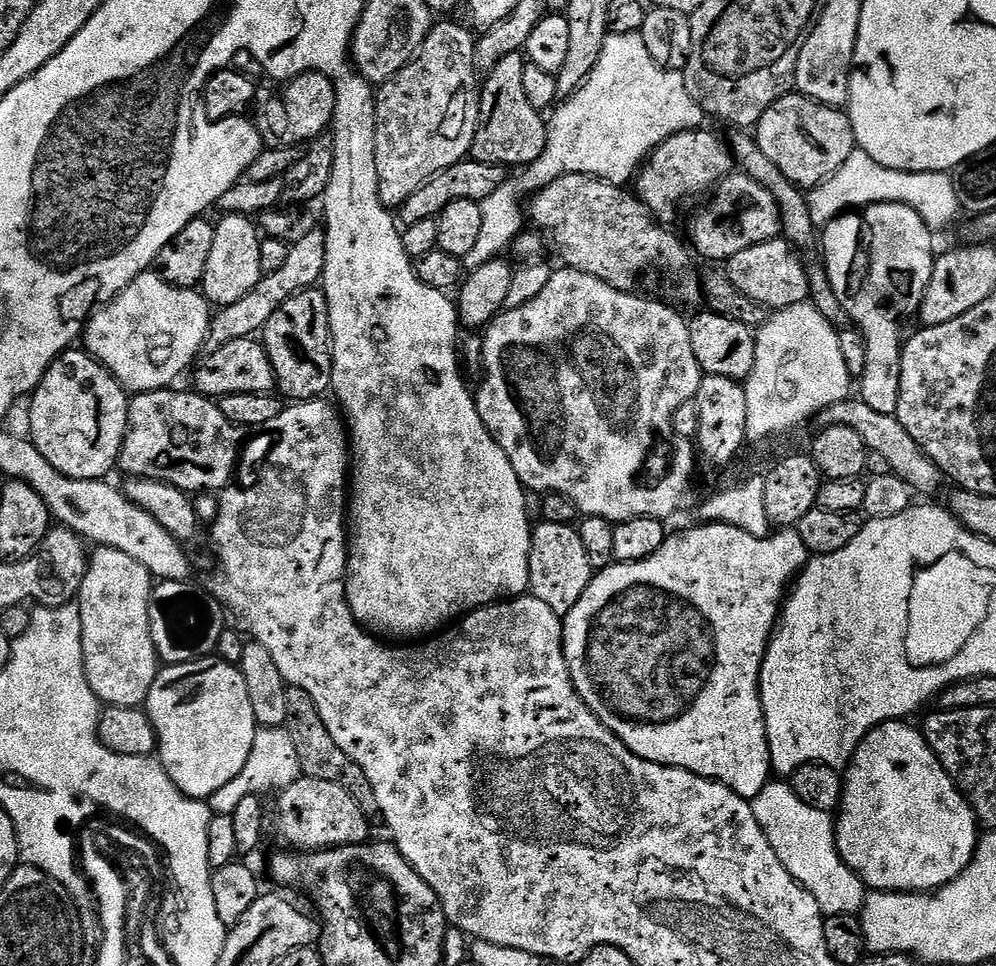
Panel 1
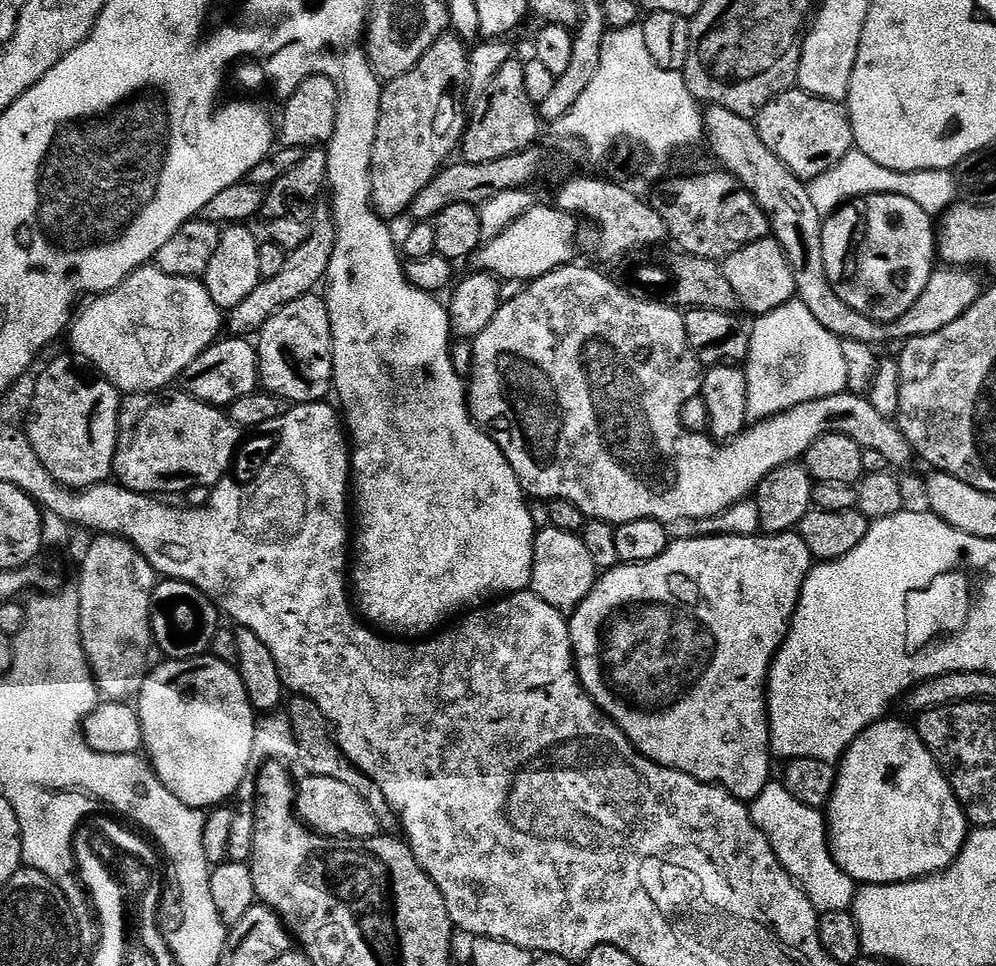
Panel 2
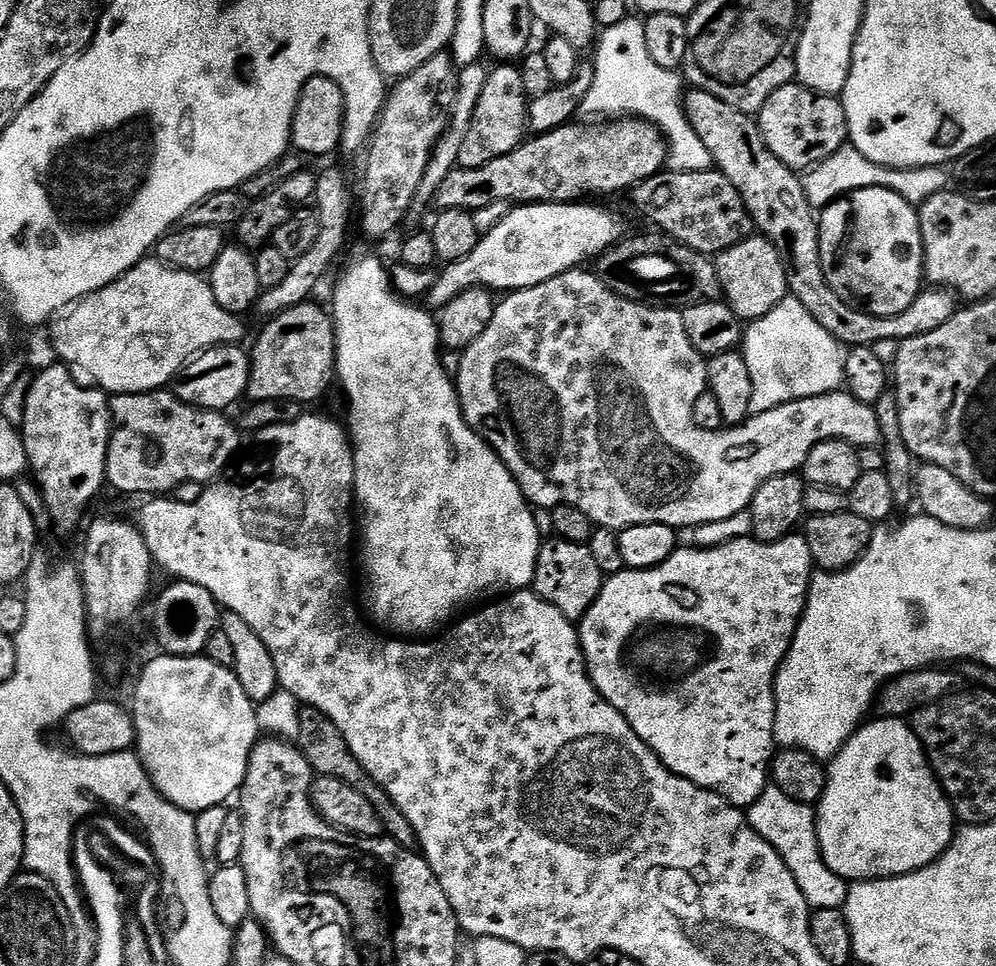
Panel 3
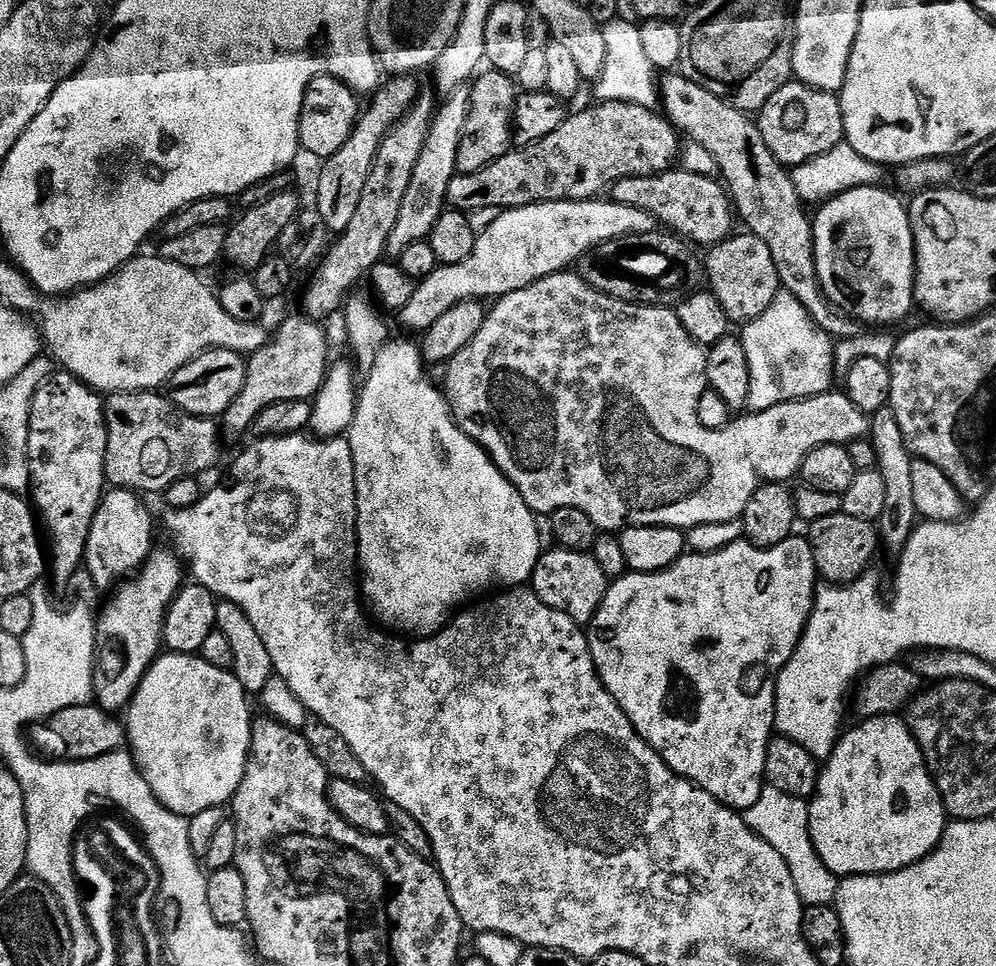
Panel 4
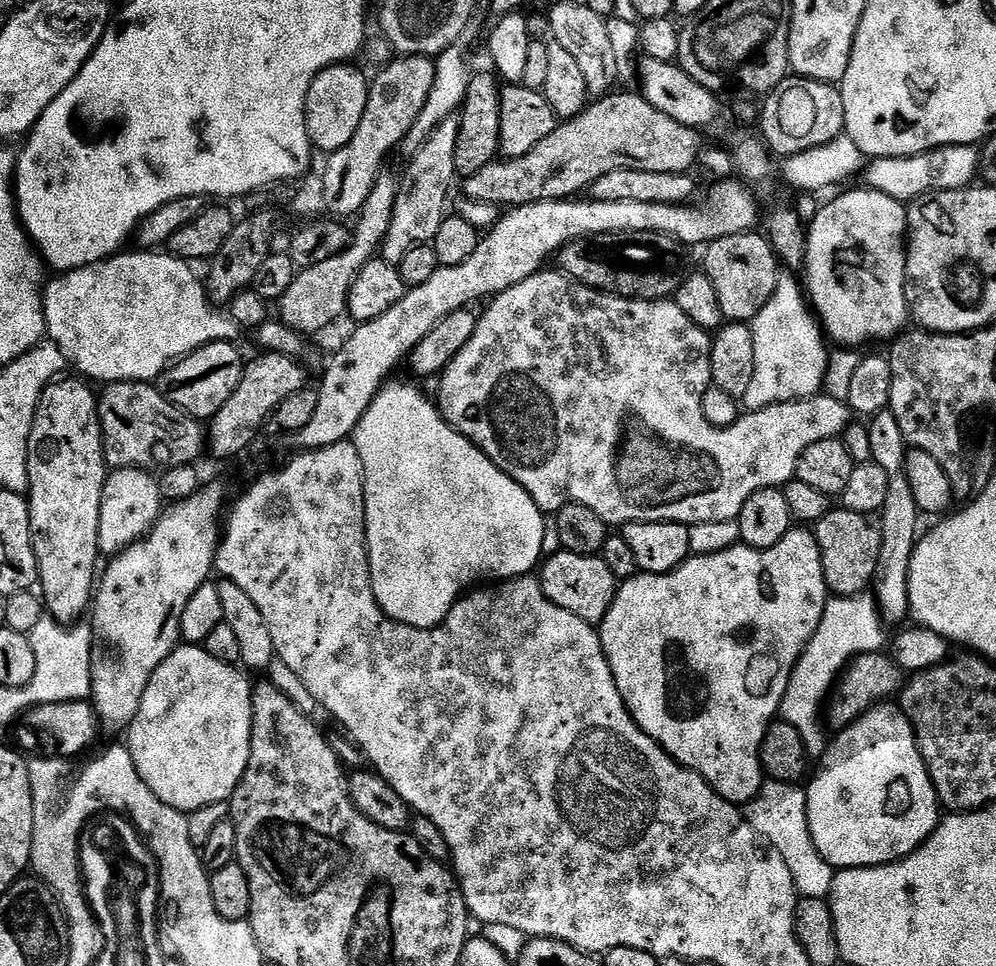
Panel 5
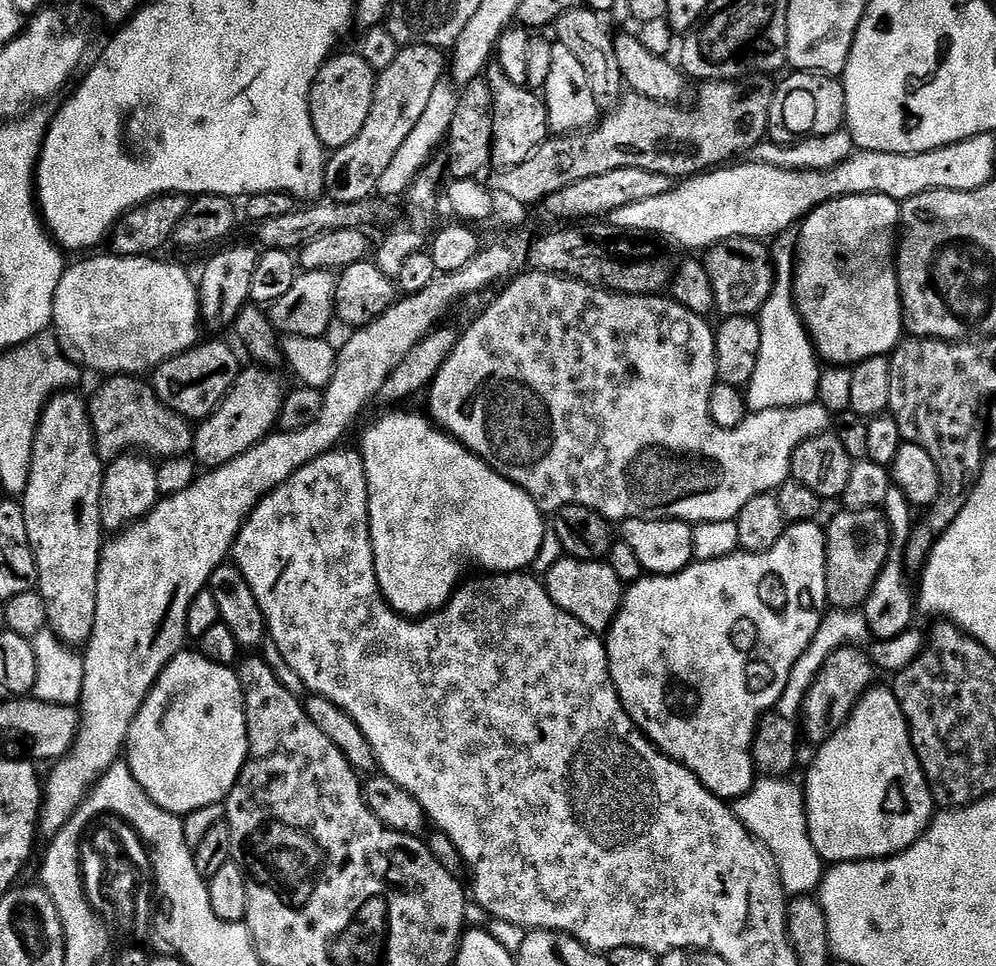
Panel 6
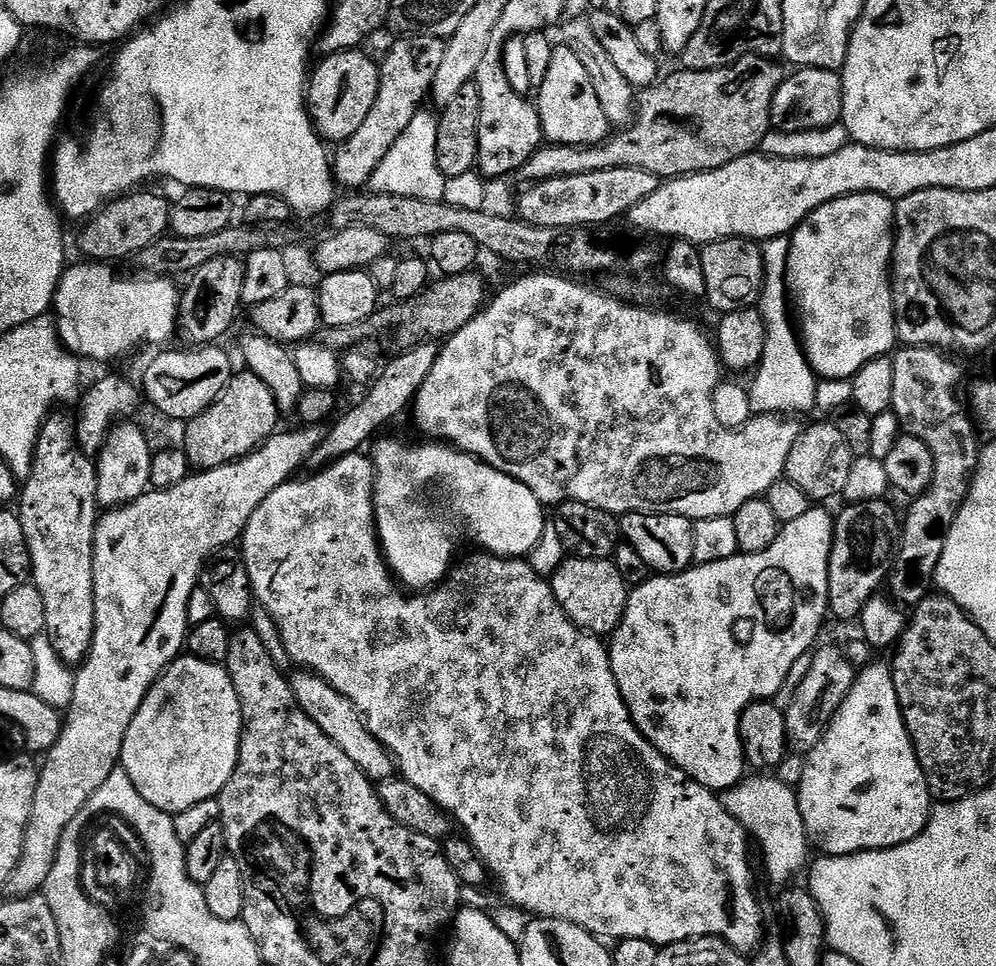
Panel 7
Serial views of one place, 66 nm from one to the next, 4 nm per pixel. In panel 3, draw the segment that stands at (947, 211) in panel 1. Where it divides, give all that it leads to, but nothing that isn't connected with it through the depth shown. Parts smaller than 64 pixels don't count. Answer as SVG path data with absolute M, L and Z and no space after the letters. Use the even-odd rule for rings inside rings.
M845 146L837 150L830 158L823 160L803 173L802 183L804 193L810 202L810 206L817 210L823 210L836 200L857 192L863 188L889 188L894 190L902 198L906 198L914 205L921 205L934 194L945 191L950 184L950 176L943 167L918 168L915 170L901 170L899 168L887 168L881 164L870 162L857 148Z

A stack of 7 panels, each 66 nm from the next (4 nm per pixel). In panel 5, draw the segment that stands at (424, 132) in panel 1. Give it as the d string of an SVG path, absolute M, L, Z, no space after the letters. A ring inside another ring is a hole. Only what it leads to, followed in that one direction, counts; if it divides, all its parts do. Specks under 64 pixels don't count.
M388 170L381 171L380 177L376 179L370 190L370 198L366 198L358 214L358 219L355 221L356 232L354 228L354 235L348 247L334 258L326 258L326 262L318 262L318 266L297 271L294 282L290 282L290 290L286 290L286 294L282 294L278 302L280 323L301 334L324 332L340 315L343 317L347 313L350 286L354 286L354 278L358 278L358 270L362 270L362 266L366 266L366 262L381 251L381 244L390 227L391 212L394 210L395 199L398 198L399 186L400 180L396 176L392 177Z

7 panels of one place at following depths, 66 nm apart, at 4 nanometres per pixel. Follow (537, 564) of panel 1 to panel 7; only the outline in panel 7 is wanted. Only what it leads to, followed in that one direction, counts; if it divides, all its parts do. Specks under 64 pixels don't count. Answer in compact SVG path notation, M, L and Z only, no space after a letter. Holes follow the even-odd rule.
M565 559L560 569L551 576L550 583L558 606L562 606L570 622L591 636L611 637L622 622L630 589L622 582L622 574L618 574L612 560Z

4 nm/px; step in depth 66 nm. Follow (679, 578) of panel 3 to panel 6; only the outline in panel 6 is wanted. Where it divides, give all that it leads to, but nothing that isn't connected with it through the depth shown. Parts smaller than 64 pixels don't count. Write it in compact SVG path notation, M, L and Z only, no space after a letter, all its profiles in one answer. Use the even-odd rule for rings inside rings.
M816 522L788 524L782 538L778 538L778 542L769 552L740 550L734 556L693 562L673 576L645 575L638 583L627 585L624 600L620 603L620 612L606 633L608 669L628 716L664 755L686 766L686 770L693 772L702 782L702 786L706 786L706 790L710 790L722 801L735 802L752 788L758 776L756 769L752 766L752 738L756 733L756 723L761 716L773 711L779 705L786 679L785 669L782 670L780 667L783 664L791 665L797 655L805 652L810 646L814 634L818 634L818 626L826 608L826 600L823 595L816 596L816 588L817 592L823 590L828 581L826 570L828 542L825 529L821 525L819 528L818 525L819 523Z

